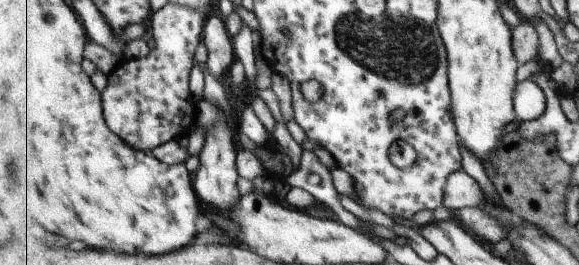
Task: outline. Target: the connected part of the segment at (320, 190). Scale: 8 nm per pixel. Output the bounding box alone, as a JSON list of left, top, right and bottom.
[288,149,361,229]

